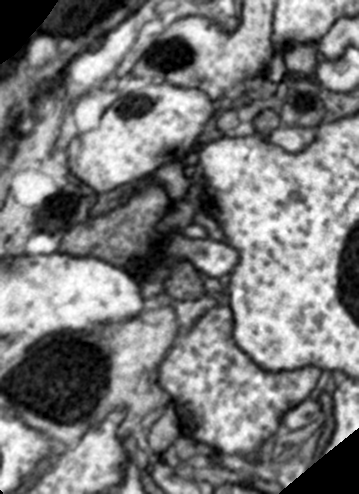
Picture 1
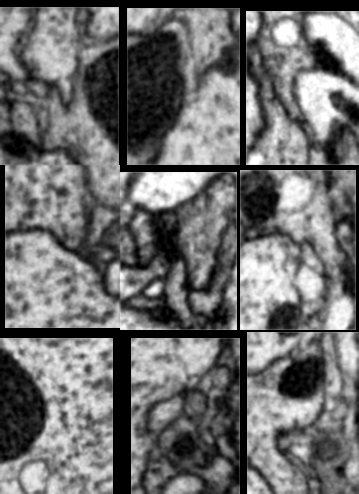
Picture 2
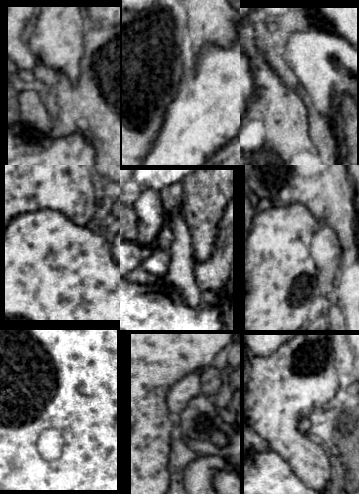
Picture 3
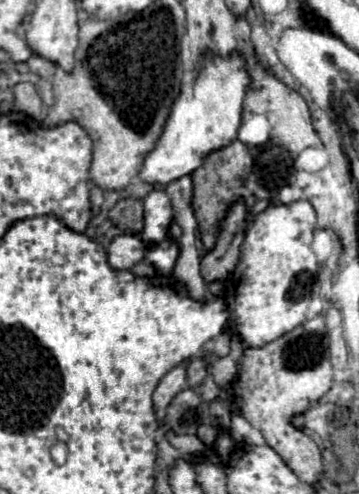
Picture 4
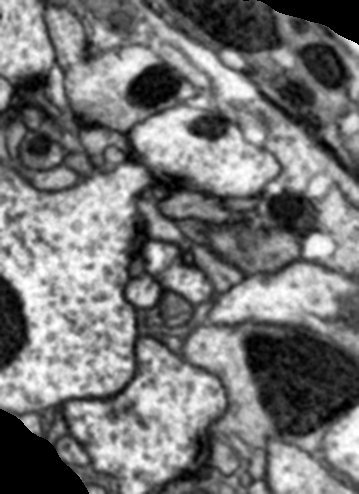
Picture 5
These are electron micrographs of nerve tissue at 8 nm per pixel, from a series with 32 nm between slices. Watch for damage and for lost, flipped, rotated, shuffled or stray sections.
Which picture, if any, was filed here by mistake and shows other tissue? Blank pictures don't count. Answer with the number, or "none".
none

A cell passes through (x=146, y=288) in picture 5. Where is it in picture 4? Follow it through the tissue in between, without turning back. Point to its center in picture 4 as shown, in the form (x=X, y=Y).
(x=127, y=252)

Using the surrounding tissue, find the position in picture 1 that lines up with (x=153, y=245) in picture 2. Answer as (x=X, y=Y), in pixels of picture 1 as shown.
(x=161, y=261)

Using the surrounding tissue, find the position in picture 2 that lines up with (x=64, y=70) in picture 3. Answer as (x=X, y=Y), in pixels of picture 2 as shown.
(x=56, y=84)

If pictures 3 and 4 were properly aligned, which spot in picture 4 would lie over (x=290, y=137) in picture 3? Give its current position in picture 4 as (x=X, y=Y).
(x=295, y=131)

